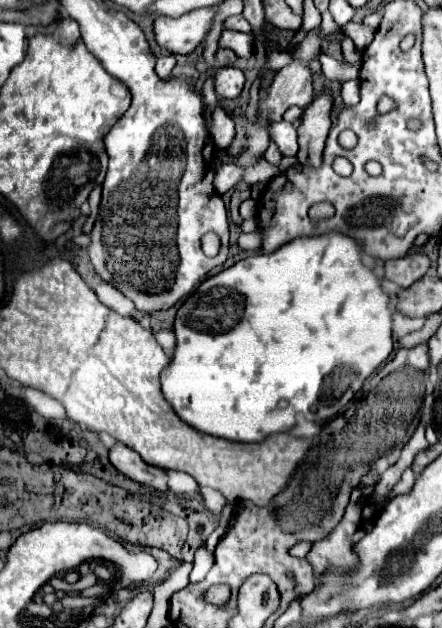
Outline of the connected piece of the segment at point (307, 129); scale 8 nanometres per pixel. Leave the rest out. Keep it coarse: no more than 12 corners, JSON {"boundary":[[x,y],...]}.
{"boundary":[[330,92],[314,96],[298,128],[298,160],[318,168],[330,130]]}

